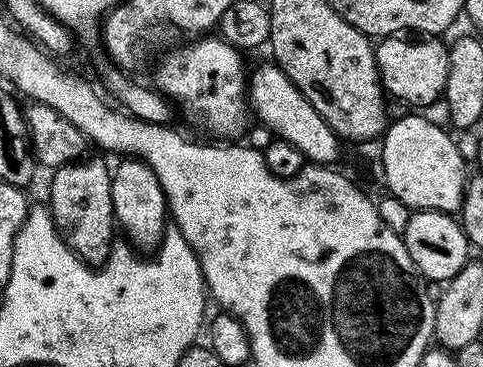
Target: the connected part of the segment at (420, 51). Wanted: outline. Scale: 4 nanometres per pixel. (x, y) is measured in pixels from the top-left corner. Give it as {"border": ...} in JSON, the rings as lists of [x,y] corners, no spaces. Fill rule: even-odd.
{"border":[[[382,37],[377,40],[374,56],[378,62],[378,76],[382,78],[382,86],[387,96],[395,95],[406,103],[411,103],[411,108],[426,109],[429,103],[434,103],[443,98],[446,82],[448,81],[448,53],[449,46],[438,37],[422,37],[419,43],[413,43],[410,37]]]}

